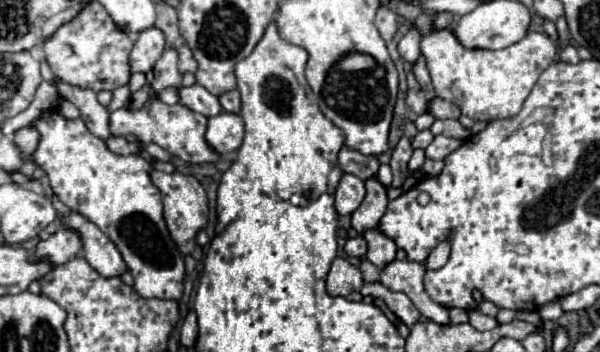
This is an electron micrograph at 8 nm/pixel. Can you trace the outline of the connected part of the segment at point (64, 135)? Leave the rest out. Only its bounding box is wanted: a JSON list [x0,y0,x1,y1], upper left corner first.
[32,110,186,300]

